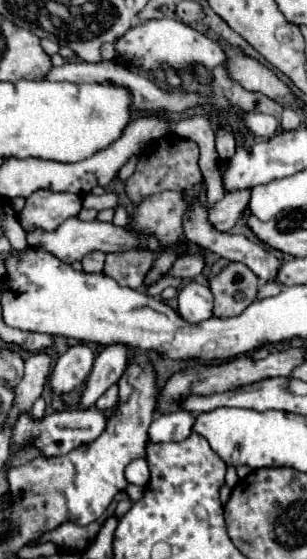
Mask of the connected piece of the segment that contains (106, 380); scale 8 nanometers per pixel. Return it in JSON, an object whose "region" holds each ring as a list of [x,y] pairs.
{"region":[[[124,345],[104,347],[100,351],[100,355],[94,361],[92,373],[86,379],[86,385],[82,389],[82,395],[80,395],[80,407],[82,409],[94,407],[94,403],[100,399],[100,395],[110,385],[118,383],[118,379],[124,373],[126,361],[128,361],[128,349]]]}

